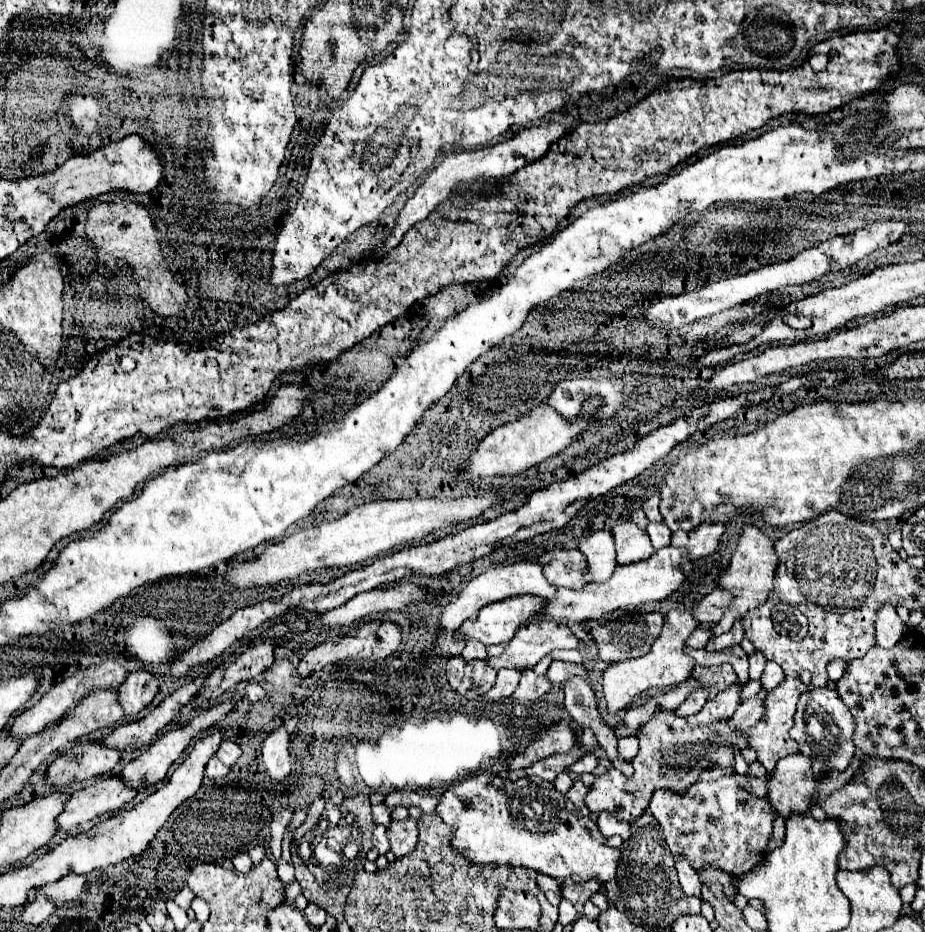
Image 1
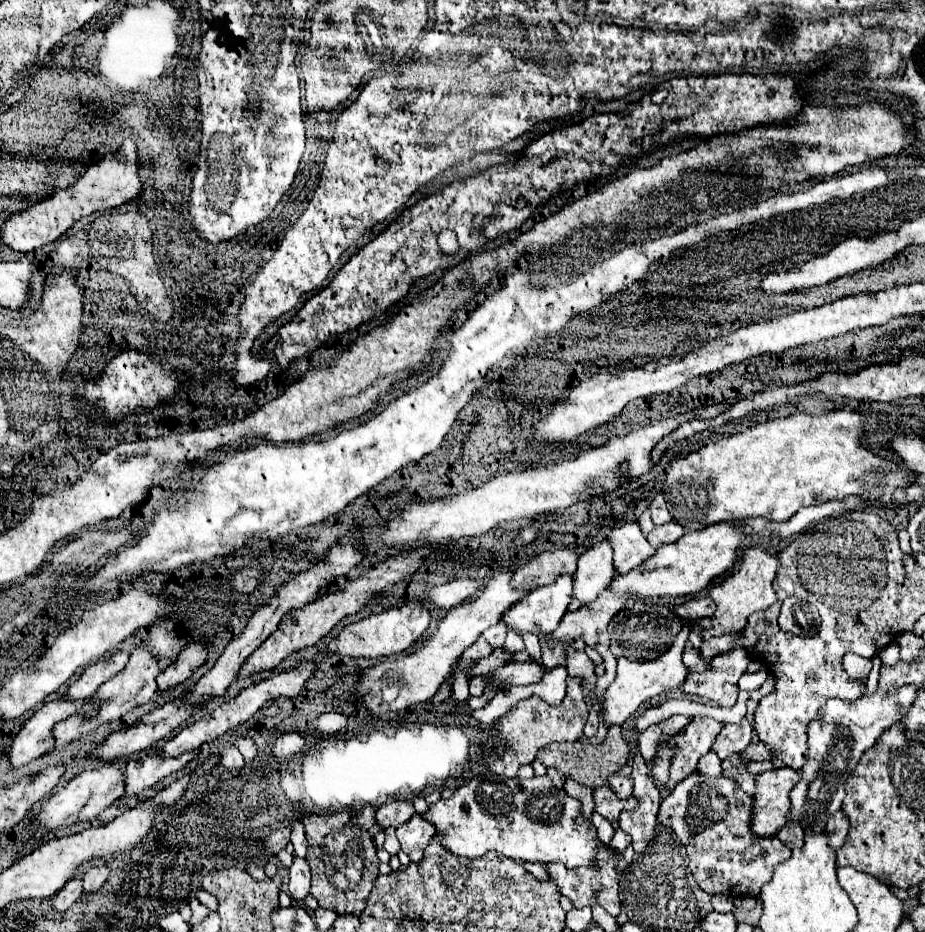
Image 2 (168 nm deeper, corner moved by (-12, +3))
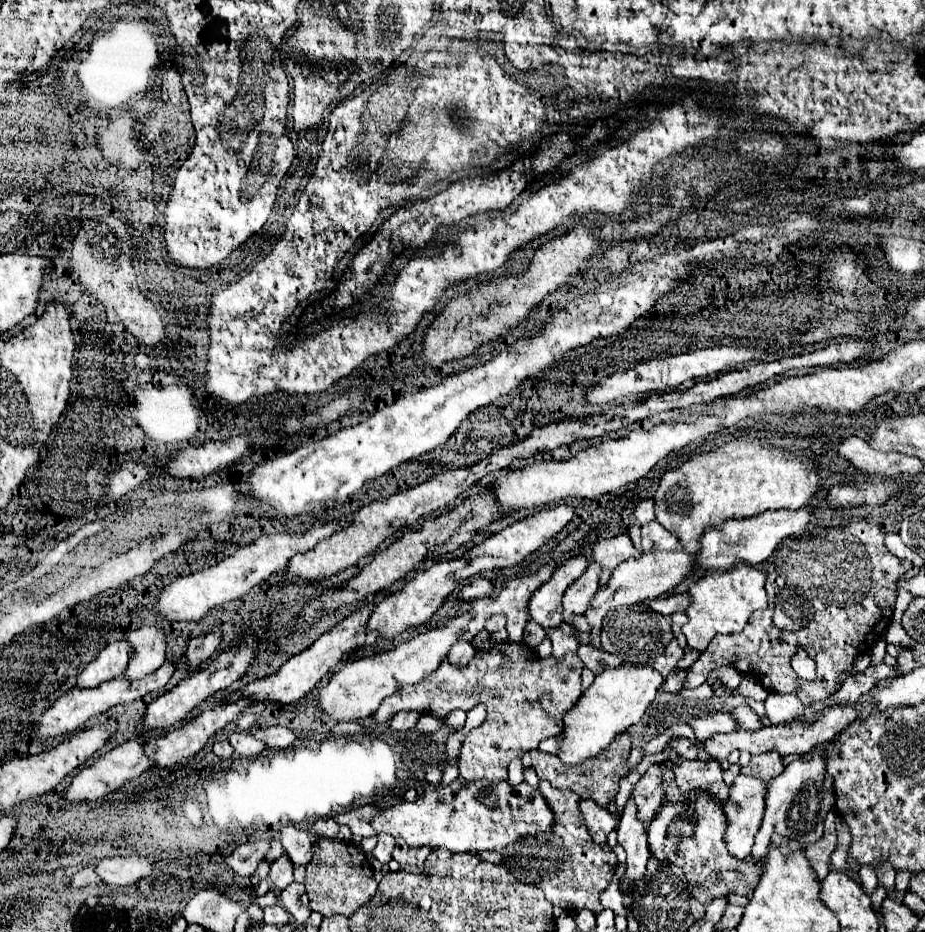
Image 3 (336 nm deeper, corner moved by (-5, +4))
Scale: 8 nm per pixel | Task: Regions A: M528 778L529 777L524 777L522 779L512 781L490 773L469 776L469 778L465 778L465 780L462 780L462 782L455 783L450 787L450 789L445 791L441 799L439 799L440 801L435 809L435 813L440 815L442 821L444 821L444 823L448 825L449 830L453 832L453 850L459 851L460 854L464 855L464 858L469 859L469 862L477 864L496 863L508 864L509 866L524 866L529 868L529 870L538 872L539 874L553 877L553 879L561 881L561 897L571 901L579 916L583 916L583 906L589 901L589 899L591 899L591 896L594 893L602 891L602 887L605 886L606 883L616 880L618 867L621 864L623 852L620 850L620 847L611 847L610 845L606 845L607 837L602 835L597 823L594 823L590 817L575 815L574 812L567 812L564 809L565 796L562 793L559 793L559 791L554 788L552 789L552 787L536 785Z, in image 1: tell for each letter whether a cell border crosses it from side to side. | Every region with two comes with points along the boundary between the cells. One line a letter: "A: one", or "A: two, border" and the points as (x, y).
A: two, border (561, 882), (566, 878), (576, 882), (583, 882), (593, 878), (602, 886)

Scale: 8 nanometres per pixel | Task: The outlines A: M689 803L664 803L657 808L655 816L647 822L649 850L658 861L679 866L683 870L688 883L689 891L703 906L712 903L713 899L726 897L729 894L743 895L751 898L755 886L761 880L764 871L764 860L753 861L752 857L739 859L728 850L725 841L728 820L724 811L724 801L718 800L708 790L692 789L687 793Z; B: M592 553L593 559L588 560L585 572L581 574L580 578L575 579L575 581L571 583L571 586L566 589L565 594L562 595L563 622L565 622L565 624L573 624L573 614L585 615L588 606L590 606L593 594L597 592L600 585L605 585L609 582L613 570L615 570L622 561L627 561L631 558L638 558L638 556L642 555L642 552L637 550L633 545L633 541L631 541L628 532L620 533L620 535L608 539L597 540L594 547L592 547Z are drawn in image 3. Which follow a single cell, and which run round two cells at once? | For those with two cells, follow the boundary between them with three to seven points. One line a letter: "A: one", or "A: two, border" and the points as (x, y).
A: one
B: two, border (592, 559), (601, 568), (598, 574), (598, 582), (600, 584)

